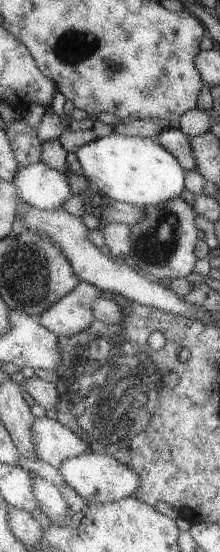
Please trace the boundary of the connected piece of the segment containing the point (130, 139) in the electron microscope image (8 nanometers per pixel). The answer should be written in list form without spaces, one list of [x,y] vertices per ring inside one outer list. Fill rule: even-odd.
[[[112,132],[80,146],[75,155],[86,181],[94,184],[97,193],[110,201],[138,207],[160,206],[166,200],[180,198],[184,189],[182,166],[150,137]]]

